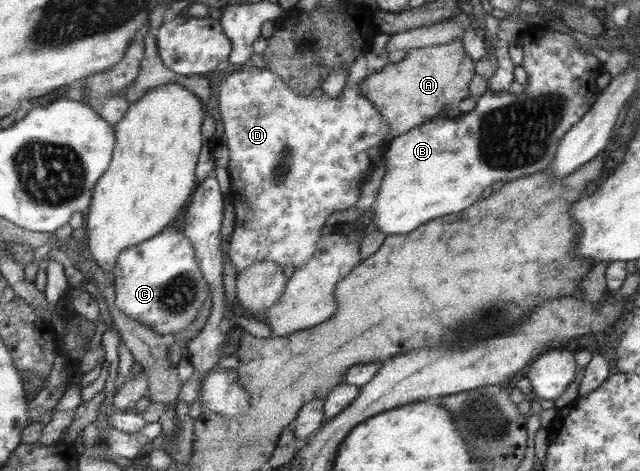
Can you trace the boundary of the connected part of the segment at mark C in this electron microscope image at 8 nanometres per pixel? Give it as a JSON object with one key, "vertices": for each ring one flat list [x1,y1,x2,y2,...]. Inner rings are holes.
{"vertices":[[169,223,156,236,125,250,117,257,112,269,114,308,161,336,189,326,210,295,191,243,183,233,183,223]]}

